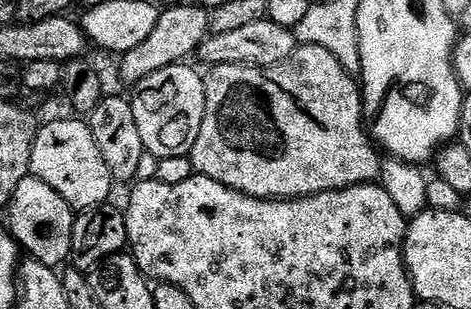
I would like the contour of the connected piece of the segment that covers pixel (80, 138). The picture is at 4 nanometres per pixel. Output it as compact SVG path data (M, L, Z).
M82 118L73 119L50 120L39 127L32 142L30 175L40 178L40 182L48 182L75 210L100 208L111 199L110 191L116 187L116 181L100 155L96 138L92 138L89 123Z

